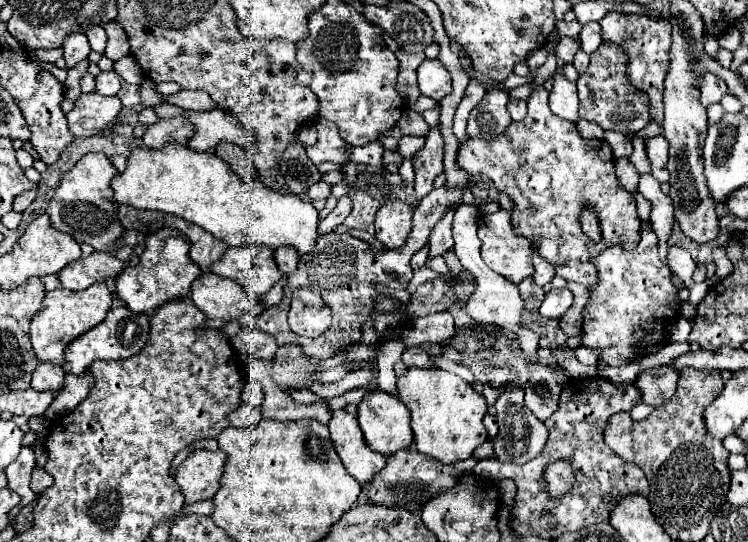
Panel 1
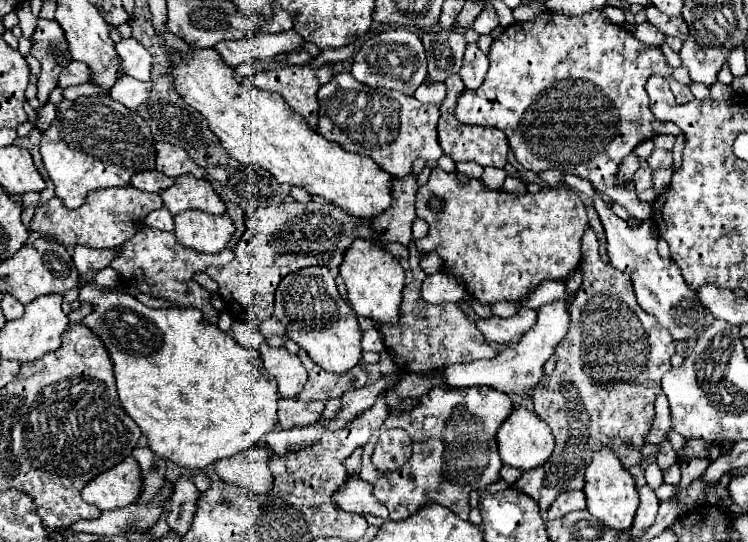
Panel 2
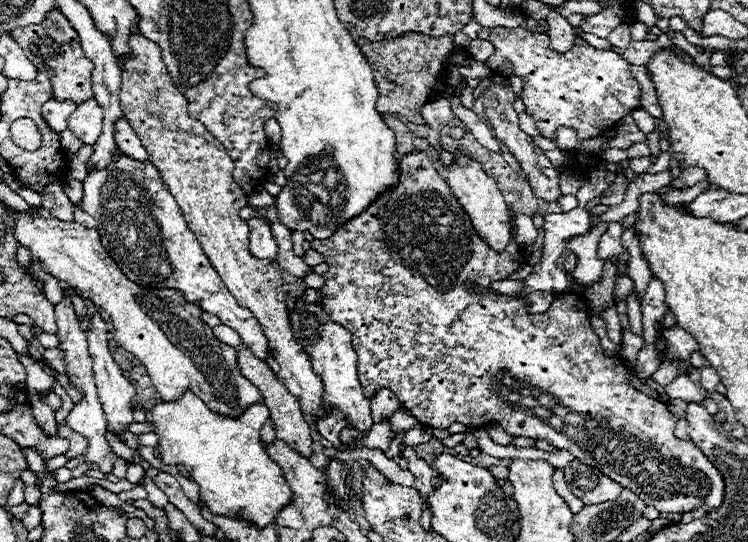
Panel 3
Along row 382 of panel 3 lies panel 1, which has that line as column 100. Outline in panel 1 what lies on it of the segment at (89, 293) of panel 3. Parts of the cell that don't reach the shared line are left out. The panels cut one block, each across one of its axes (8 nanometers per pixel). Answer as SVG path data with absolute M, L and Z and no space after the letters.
M98 152L84 156L84 160L80 160L72 170L64 174L60 186L56 188L56 194L46 210L50 216L50 224L60 232L70 234L76 242L90 244L94 250L110 250L114 242L124 234L124 228L116 216L112 190L108 190L108 184L114 174L116 170L112 168L106 154Z

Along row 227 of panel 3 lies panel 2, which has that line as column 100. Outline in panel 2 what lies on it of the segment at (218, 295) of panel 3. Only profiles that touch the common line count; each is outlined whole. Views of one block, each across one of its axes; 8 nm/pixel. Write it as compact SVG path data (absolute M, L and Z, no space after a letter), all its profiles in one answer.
M110 96L64 98L56 110L54 122L42 132L40 154L54 182L56 196L68 208L82 206L90 190L128 186L132 174L154 168L154 140L138 112L124 108Z

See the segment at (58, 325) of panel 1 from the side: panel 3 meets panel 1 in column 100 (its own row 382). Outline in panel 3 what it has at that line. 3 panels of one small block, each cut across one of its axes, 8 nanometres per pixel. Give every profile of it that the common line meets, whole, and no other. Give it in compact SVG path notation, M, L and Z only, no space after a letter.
M134 34L130 38L130 48L134 50L136 58L126 62L120 60L120 104L124 106L124 118L128 118L136 134L140 134L140 140L150 154L150 162L156 166L160 178L176 198L190 230L196 234L212 266L216 266L222 282L228 286L240 306L248 308L262 326L262 332L268 338L268 346L272 346L272 358L280 366L276 372L278 378L284 382L284 386L288 386L290 394L296 394L306 416L322 416L324 386L320 376L314 374L308 354L300 344L296 344L292 336L280 272L270 260L254 258L248 252L248 224L238 216L240 208L248 206L248 198L232 178L234 162L226 154L226 148L214 136L210 136L198 120L188 116L188 102L170 80L160 48L142 34Z

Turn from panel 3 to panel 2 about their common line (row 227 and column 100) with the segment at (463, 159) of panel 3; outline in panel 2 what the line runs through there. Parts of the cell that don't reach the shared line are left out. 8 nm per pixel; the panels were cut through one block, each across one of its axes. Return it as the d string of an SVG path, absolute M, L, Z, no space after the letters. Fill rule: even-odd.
M126 458L112 466L108 472L96 476L82 488L82 498L100 510L124 508L132 504L140 494L140 468L134 458ZM118 504L118 506L110 506Z

